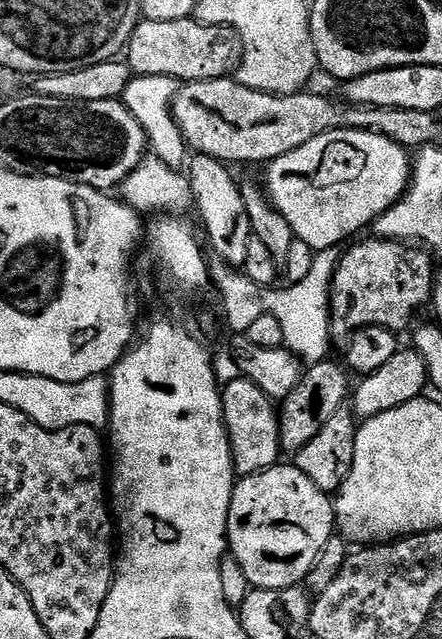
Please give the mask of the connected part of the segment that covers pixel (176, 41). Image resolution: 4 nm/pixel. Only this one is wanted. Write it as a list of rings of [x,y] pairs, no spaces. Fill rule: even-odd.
[[[193,17],[163,22],[139,21],[128,43],[128,61],[135,75],[172,77],[182,84],[233,75],[241,63],[242,52],[242,39],[230,27],[212,26]]]

